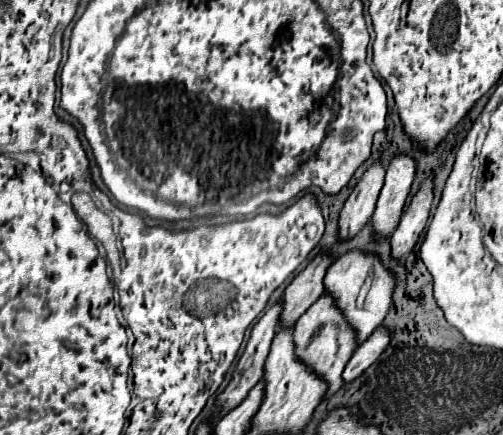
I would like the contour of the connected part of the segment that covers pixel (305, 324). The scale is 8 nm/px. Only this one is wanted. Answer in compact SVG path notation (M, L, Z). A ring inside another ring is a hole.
M323 294L297 320L295 344L297 344L297 356L303 362L307 362L315 372L319 372L323 376L323 380L327 380L327 384L331 384L331 390L327 392L325 398L335 394L335 390L339 390L341 384L343 384L343 378L341 378L343 368L349 362L349 358L351 358L351 354L353 354L353 350L357 346L357 332L347 322L343 310L337 306L337 302L333 300L331 294Z

